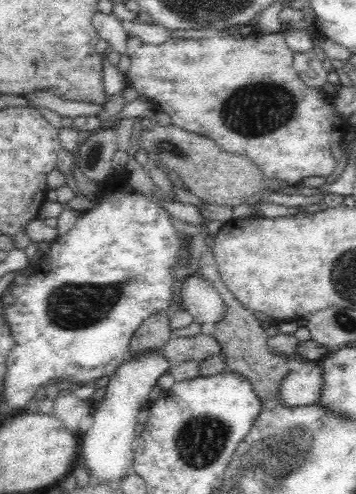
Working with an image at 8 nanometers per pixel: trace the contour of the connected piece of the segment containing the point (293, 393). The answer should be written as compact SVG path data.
M306 362L298 372L290 372L280 386L282 406L312 406L320 404L324 384L324 368L320 362Z

